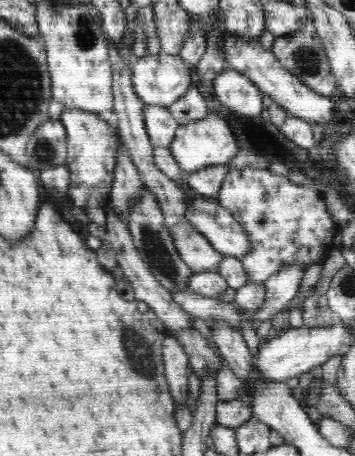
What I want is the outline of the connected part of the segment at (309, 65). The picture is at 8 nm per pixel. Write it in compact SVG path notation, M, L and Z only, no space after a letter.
M309 17L301 30L276 37L272 53L285 70L299 78L311 91L327 97L335 97L339 94L336 79L331 73L330 62L323 49L323 43L313 25L313 18Z

